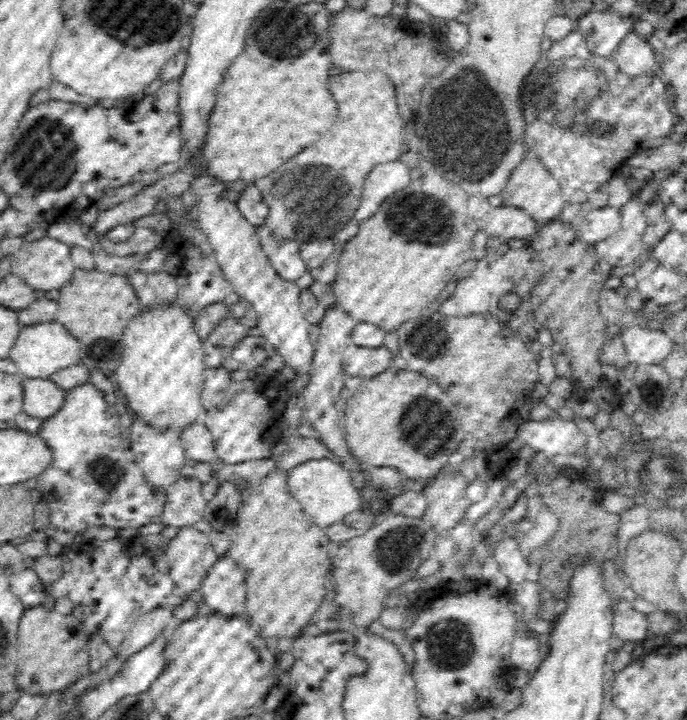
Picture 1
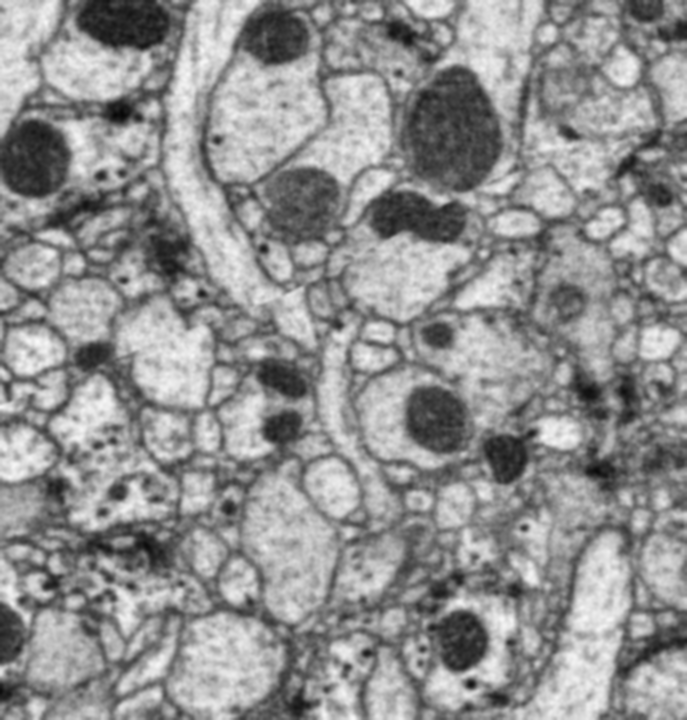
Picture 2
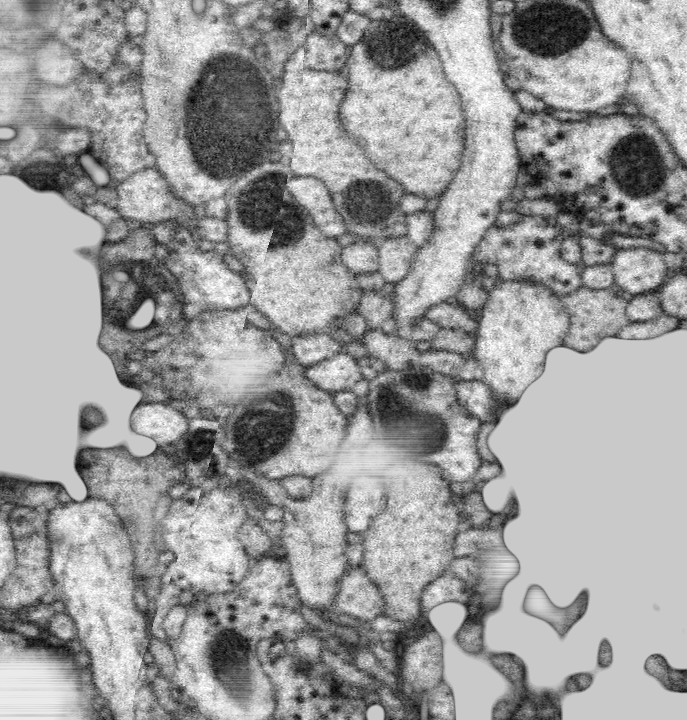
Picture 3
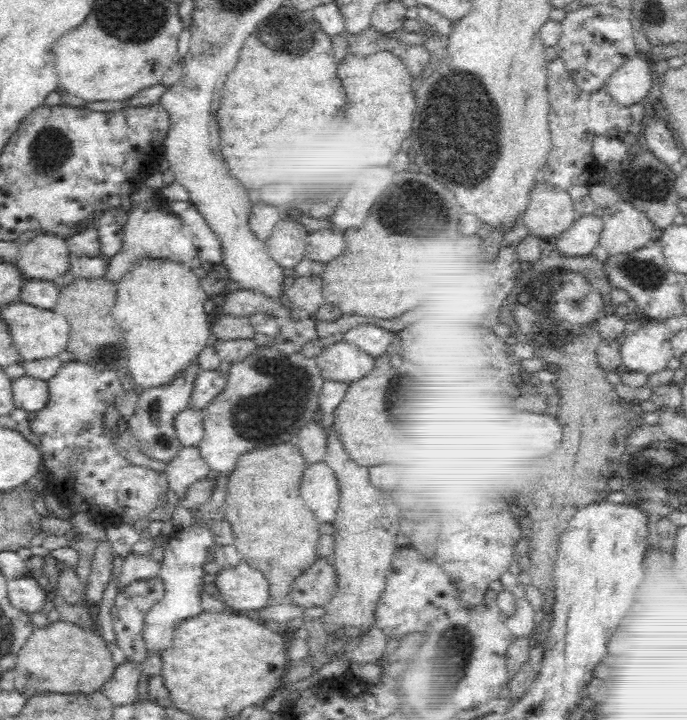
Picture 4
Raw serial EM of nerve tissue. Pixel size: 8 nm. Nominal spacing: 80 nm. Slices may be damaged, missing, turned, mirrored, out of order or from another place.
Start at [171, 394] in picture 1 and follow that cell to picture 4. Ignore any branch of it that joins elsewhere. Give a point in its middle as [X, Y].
[160, 307]

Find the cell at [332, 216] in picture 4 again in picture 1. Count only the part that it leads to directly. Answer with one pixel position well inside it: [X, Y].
[388, 178]

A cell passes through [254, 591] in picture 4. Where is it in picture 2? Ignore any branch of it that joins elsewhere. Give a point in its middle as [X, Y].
[240, 585]

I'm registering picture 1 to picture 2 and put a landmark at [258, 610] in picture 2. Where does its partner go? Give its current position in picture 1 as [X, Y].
[247, 614]

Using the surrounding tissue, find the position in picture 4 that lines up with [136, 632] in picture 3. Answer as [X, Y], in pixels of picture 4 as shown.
[553, 643]

